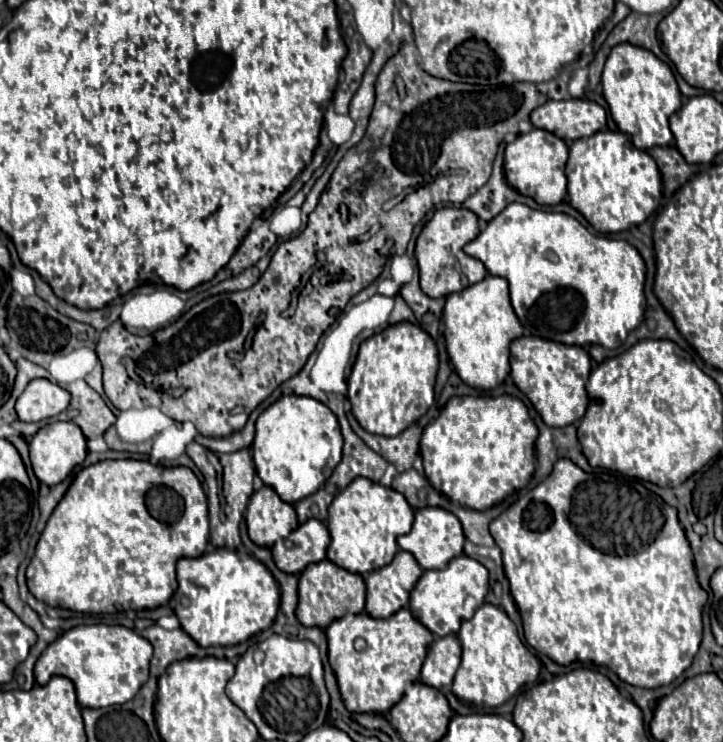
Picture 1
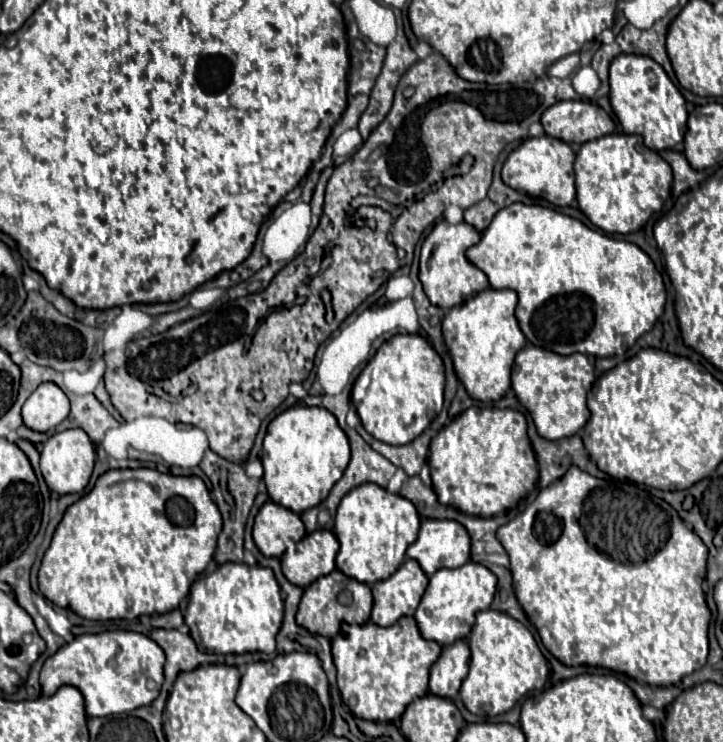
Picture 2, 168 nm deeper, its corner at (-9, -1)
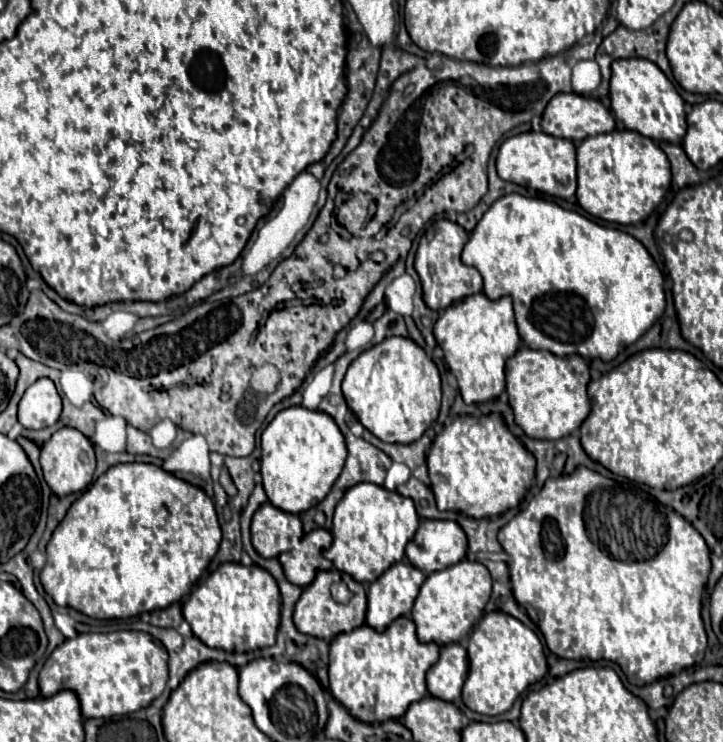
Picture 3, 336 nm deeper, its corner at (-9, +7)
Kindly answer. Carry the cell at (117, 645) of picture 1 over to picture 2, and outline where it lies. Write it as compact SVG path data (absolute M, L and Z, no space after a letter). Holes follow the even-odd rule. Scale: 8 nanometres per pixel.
M120 629L84 633L44 661L40 685L44 695L54 695L62 685L74 685L86 699L86 713L90 717L106 717L152 703L158 697L164 681L162 665L162 647L142 633Z

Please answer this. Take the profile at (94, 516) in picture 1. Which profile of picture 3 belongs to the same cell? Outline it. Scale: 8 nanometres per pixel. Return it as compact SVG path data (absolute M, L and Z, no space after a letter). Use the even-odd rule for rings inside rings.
M150 463L114 465L104 475L100 475L82 493L82 497L78 501L72 503L72 507L68 509L62 523L54 529L52 539L46 547L46 565L40 573L40 583L44 587L44 591L54 599L54 603L60 605L60 607L72 607L72 609L76 609L76 611L80 611L80 613L84 613L92 619L128 619L128 617L140 615L144 611L166 609L168 605L178 603L184 595L188 595L192 591L192 587L196 585L196 581L200 579L200 575L204 573L204 569L208 567L208 563L212 561L212 557L216 555L220 541L222 541L222 531L220 531L218 515L216 515L216 509L214 509L214 501L200 487L194 487L194 485L174 477L172 473L166 473L158 465L150 465Z

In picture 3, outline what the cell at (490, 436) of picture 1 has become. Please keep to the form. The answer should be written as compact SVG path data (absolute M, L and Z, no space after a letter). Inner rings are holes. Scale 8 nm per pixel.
M460 415L436 435L428 453L430 489L440 511L458 511L474 519L502 515L516 507L534 481L536 461L508 431L500 415Z

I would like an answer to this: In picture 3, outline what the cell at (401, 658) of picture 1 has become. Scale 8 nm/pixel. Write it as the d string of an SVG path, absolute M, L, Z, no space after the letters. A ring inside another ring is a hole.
M398 617L384 633L362 625L350 633L340 633L330 643L330 691L334 699L358 721L382 723L398 719L408 705L426 695L424 675L438 661L436 643L420 643L412 619Z

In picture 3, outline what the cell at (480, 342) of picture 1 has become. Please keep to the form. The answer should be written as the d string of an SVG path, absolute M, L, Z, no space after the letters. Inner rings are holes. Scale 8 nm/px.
M476 293L452 303L440 313L434 325L434 337L444 351L450 373L458 379L458 389L464 403L484 403L496 399L504 391L506 361L520 347L510 297L490 301L484 293Z

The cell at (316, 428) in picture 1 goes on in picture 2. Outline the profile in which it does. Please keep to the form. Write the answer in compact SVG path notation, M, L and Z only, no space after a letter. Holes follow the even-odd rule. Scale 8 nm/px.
M294 405L274 417L262 445L264 483L274 503L302 513L326 499L332 485L350 463L350 443L338 419L328 409Z

